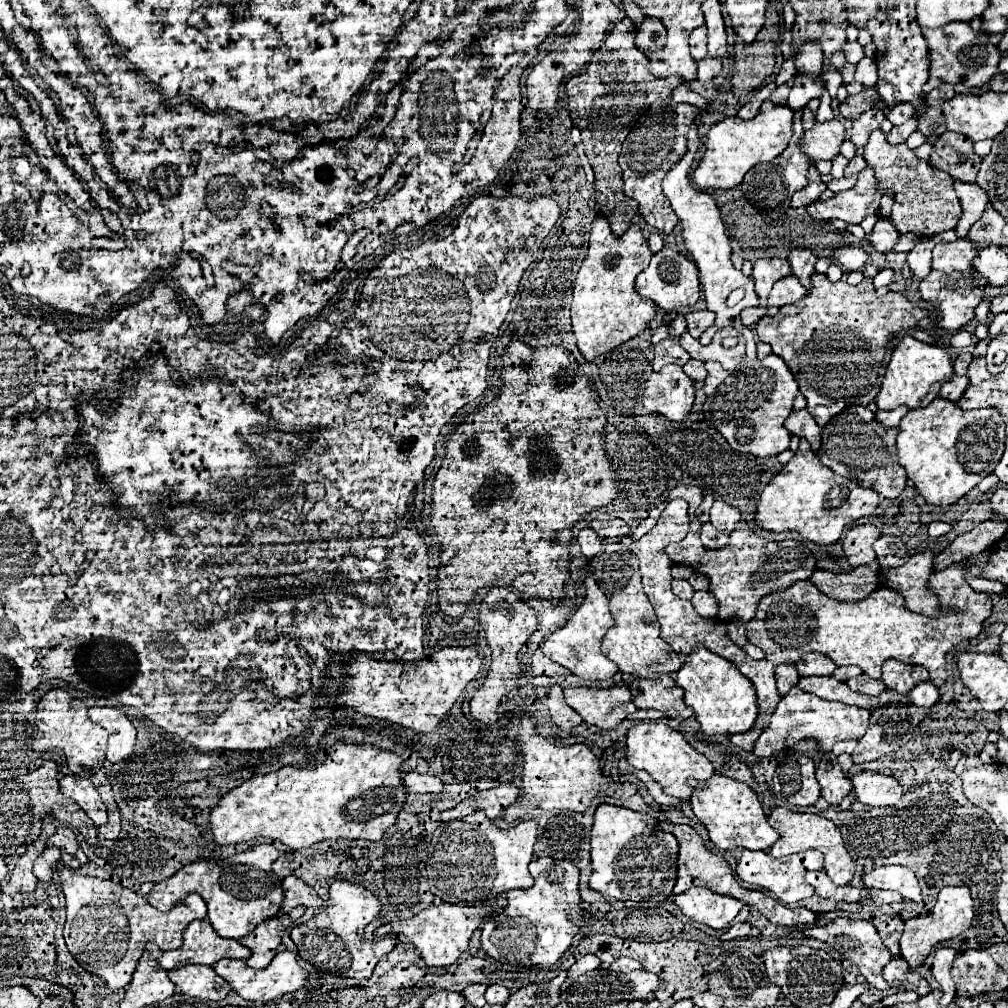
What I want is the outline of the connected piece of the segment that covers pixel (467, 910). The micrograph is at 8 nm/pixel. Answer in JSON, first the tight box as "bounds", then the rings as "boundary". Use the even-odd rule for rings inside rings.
{"bounds":[392,903,490,967],"boundary":[[[442,903],[442,905],[430,905],[428,909],[420,911],[412,919],[394,921],[392,931],[406,937],[410,943],[414,943],[428,967],[446,967],[458,961],[460,953],[466,951],[472,933],[480,927],[480,923],[488,915],[490,915],[490,909],[474,909],[474,907]]]}

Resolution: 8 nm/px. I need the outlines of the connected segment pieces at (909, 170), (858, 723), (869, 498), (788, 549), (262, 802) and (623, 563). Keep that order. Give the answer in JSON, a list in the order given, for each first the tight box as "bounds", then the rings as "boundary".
[{"bounds":[864,129,960,235],"boundary":[[[876,129],[866,147],[864,147],[864,159],[866,163],[876,171],[876,179],[880,183],[880,191],[886,193],[886,189],[892,189],[894,193],[894,207],[890,221],[900,233],[918,233],[918,235],[934,235],[946,229],[954,229],[960,219],[960,201],[956,197],[952,177],[940,169],[932,169],[928,161],[918,159],[914,151],[906,145],[892,145],[886,141],[886,133]]]},{"bounds":[752,689,870,757],"boundary":[[[792,689],[780,699],[776,711],[772,713],[770,725],[754,743],[752,753],[758,757],[772,757],[772,755],[778,755],[786,749],[792,749],[802,739],[814,739],[818,745],[818,751],[830,753],[834,743],[838,743],[838,741],[864,737],[866,727],[868,727],[868,717],[870,717],[868,709],[826,701],[826,699],[820,699],[812,693],[806,693],[802,689],[800,691]]]},{"bounds":[756,439,880,545],"boundary":[[[800,439],[792,461],[762,491],[756,507],[756,525],[768,531],[798,531],[818,545],[830,545],[840,539],[842,529],[850,527],[852,521],[872,515],[878,503],[880,497],[876,491],[862,487],[858,481],[834,475],[822,465],[808,441]]]},{"bounds":[666,521,816,623],"boundary":[[[740,521],[740,525],[736,525],[736,529],[730,533],[730,543],[724,549],[706,549],[700,541],[698,525],[700,523],[690,523],[686,539],[668,545],[666,553],[672,563],[690,565],[696,573],[708,575],[710,591],[720,607],[716,619],[724,623],[748,623],[754,617],[754,609],[764,595],[786,589],[794,581],[808,579],[816,571],[816,557],[800,541],[766,541],[756,535],[754,529],[750,529],[748,521]]]},{"bounds":[210,743,404,849],"boundary":[[[334,743],[328,751],[328,759],[316,769],[296,769],[282,767],[268,775],[256,775],[246,779],[242,785],[234,787],[220,797],[218,805],[210,813],[210,831],[216,845],[238,845],[248,843],[258,837],[278,839],[290,849],[310,847],[324,839],[368,839],[380,841],[384,831],[396,823],[396,815],[404,803],[404,785],[400,777],[400,757],[392,751],[382,751],[372,745],[346,745]]]},{"bounds":[592,543,682,677],"boundary":[[[610,543],[596,557],[592,577],[600,585],[604,595],[610,599],[610,613],[614,617],[614,627],[607,631],[602,639],[602,653],[610,661],[614,661],[622,673],[634,673],[644,677],[648,673],[678,671],[682,667],[682,661],[672,651],[672,647],[660,639],[660,625],[656,621],[652,603],[642,591],[642,579],[640,579],[636,555],[624,549],[620,543]]]}]

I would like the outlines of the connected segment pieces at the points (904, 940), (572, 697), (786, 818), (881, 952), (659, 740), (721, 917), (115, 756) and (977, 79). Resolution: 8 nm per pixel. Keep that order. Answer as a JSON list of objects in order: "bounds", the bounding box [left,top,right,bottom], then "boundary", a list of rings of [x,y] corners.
[{"bounds":[900,887,974,969],"boundary":[[[944,887],[944,889],[940,889],[938,901],[928,915],[908,919],[904,925],[904,933],[900,937],[900,955],[908,961],[910,969],[916,969],[918,965],[922,965],[934,945],[938,945],[940,941],[946,941],[946,939],[954,939],[956,935],[964,933],[970,927],[972,917],[974,917],[972,907],[974,905],[972,905],[968,887]]]},{"bounds":[564,685,636,729],"boundary":[[[612,685],[608,689],[568,687],[564,689],[566,703],[590,725],[600,729],[614,729],[636,707],[628,685]]]},{"bounds":[768,807,854,885],"boundary":[[[776,807],[770,817],[768,817],[768,823],[780,833],[780,841],[774,843],[770,847],[770,855],[772,857],[786,857],[786,855],[792,855],[792,853],[800,853],[800,851],[806,851],[806,849],[818,849],[824,853],[826,861],[824,861],[824,871],[826,875],[836,883],[836,885],[848,885],[854,877],[854,861],[850,857],[850,853],[846,851],[844,847],[844,839],[838,831],[838,827],[830,821],[830,819],[824,819],[816,813],[796,813],[796,811],[790,811],[790,809],[782,809],[782,807]]]},{"bounds":[814,917,892,991],"boundary":[[[840,917],[840,919],[834,919],[834,921],[832,921],[830,925],[826,925],[826,927],[818,927],[818,929],[814,931],[814,935],[816,935],[816,939],[820,939],[820,941],[828,943],[832,949],[836,949],[846,961],[854,963],[854,965],[860,969],[860,973],[864,975],[864,979],[866,979],[872,987],[882,989],[882,991],[888,989],[888,983],[886,983],[884,975],[882,975],[882,969],[884,969],[884,965],[892,959],[892,955],[890,955],[890,951],[886,949],[886,945],[882,943],[876,927],[874,927],[870,921],[852,921],[852,919]]]},{"bounds":[626,723,714,799],"boundary":[[[664,723],[634,725],[626,737],[626,759],[632,767],[648,771],[654,777],[654,781],[662,785],[666,795],[672,795],[678,799],[688,799],[692,795],[692,787],[688,785],[690,777],[698,781],[706,781],[708,777],[714,775],[712,763],[702,753],[694,751],[680,731]]]},{"bounds":[674,887,744,929],"boundary":[[[692,887],[680,895],[674,895],[674,903],[686,917],[712,929],[726,929],[744,905],[734,897],[716,895],[704,887]]]},{"bounds":[88,707,136,763],"boundary":[[[90,707],[88,717],[110,733],[106,759],[112,763],[124,761],[132,753],[136,741],[136,729],[130,719],[110,707]]]},{"bounds":[922,23,1002,93],"boundary":[[[952,23],[940,29],[924,29],[922,35],[930,47],[930,79],[924,85],[924,93],[940,87],[942,83],[964,83],[966,87],[980,87],[990,81],[998,71],[998,61],[1002,59],[996,45],[988,41],[988,35],[974,31],[968,23]]]}]

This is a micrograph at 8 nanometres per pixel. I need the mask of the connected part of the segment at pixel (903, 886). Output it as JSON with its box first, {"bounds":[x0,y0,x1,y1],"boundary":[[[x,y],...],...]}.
{"bounds":[862,865,922,901],"boundary":[[[886,865],[886,867],[876,867],[872,873],[862,877],[866,887],[874,887],[874,889],[894,889],[898,891],[904,899],[922,901],[922,891],[918,885],[916,875],[908,869],[908,867],[900,867],[900,865]]]}

